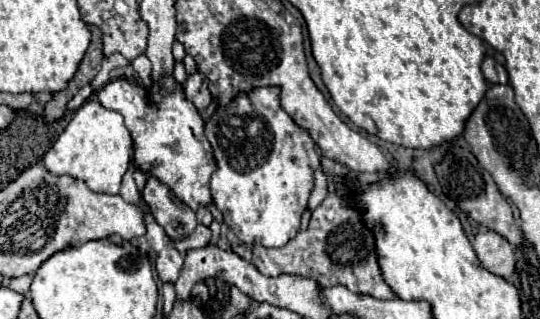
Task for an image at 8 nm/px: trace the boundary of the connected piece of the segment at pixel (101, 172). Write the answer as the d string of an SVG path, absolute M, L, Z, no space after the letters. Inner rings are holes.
M92 98L74 112L74 118L68 122L54 146L46 152L44 166L56 176L66 174L82 180L94 192L118 194L120 180L130 164L130 146L132 136L124 126L122 116L114 110L100 106L100 102Z

